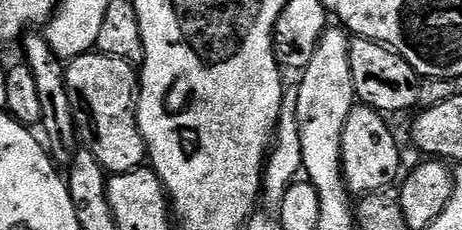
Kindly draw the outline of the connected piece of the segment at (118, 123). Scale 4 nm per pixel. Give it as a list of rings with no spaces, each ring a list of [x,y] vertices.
[[[93,50],[67,61],[64,81],[83,151],[91,154],[108,174],[141,167],[146,160],[146,149],[136,117],[137,69],[122,58],[104,56]]]

